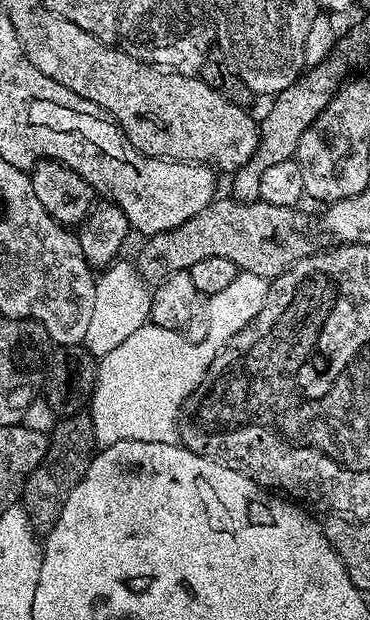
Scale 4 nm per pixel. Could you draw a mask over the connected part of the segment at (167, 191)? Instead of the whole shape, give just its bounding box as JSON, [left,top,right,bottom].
[120,151,218,237]

